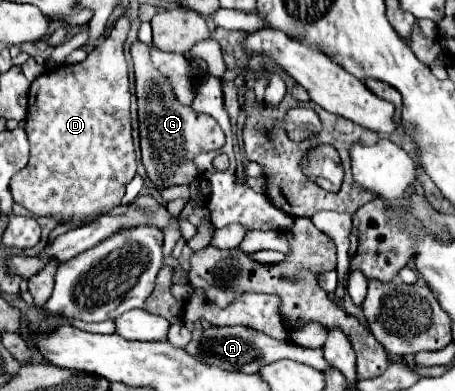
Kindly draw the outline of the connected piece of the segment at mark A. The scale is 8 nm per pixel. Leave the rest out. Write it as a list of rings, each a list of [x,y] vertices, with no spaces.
[[[246,326],[196,328],[196,330],[192,330],[192,338],[184,346],[184,350],[208,366],[218,366],[228,372],[244,372],[244,374],[254,374],[262,364],[268,364],[268,362],[280,360],[280,358],[290,358],[290,360],[308,364],[316,370],[326,370],[330,366],[322,356],[322,348],[302,348],[302,346],[294,344],[292,340],[280,342],[280,340],[266,336],[264,332],[258,332],[258,330],[252,330]]]

